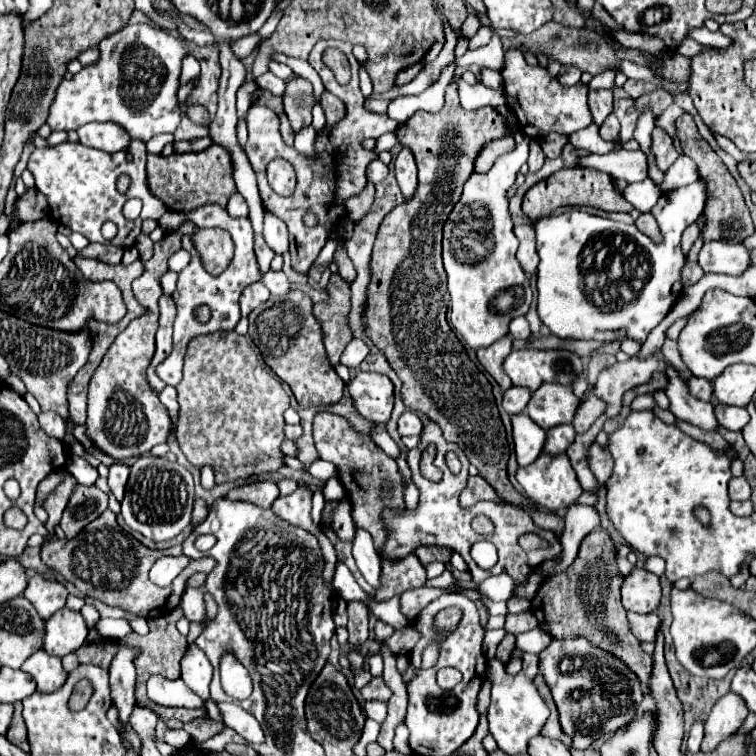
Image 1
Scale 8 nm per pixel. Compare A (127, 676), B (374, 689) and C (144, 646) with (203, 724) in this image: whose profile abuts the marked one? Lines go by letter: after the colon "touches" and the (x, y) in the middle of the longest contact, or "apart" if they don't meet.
A: apart
B: apart
C: touches (195, 719)

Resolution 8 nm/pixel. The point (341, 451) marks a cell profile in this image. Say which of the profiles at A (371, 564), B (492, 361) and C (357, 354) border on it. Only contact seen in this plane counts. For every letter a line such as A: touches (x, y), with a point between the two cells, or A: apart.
A: touches (370, 534)
B: apart
C: apart

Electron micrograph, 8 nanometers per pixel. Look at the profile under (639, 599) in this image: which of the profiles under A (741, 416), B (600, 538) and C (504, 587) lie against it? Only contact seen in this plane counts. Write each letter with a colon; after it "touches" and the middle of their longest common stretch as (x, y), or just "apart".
A: apart
B: touches (620, 596)
C: apart

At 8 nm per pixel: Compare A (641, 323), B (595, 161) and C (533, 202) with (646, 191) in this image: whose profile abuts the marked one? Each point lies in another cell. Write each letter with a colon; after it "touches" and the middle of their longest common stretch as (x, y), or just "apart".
A: touches (655, 203)
B: touches (639, 181)
C: touches (627, 201)

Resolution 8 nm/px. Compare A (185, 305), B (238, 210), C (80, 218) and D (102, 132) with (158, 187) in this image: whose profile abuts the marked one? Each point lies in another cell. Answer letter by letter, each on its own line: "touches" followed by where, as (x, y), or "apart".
A: touches (197, 207)
B: touches (228, 199)
C: touches (149, 189)
D: apart

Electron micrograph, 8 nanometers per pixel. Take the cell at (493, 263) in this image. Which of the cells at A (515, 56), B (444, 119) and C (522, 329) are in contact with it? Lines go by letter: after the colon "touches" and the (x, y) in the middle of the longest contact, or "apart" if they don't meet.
A: touches (525, 134)
B: touches (448, 307)
C: touches (512, 319)

